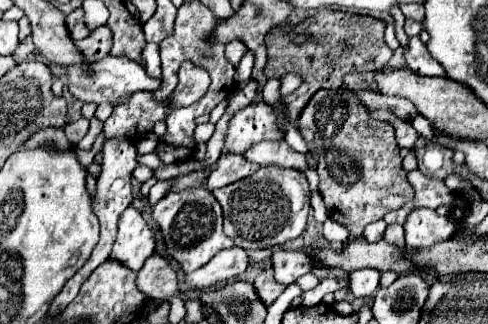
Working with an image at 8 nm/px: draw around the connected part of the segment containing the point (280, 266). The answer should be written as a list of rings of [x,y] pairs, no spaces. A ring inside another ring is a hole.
[[[300,249],[300,251],[274,251],[272,269],[274,269],[274,279],[278,283],[290,285],[298,277],[310,273],[314,267],[310,261],[310,253]]]

